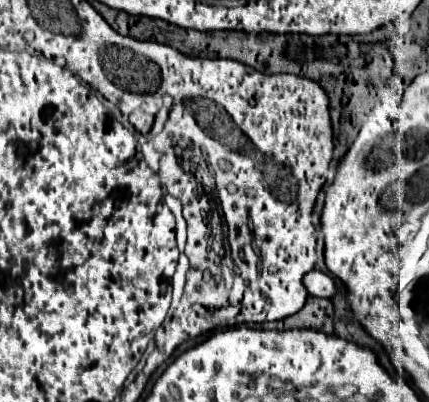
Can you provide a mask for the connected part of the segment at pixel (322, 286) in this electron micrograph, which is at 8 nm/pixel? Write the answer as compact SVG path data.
M313 269L311 273L307 273L305 279L303 279L303 283L305 283L307 291L309 291L311 295L315 295L315 297L333 299L335 293L337 293L335 279L329 277L329 275L325 275L325 273L321 273L321 271L317 271L317 269Z

